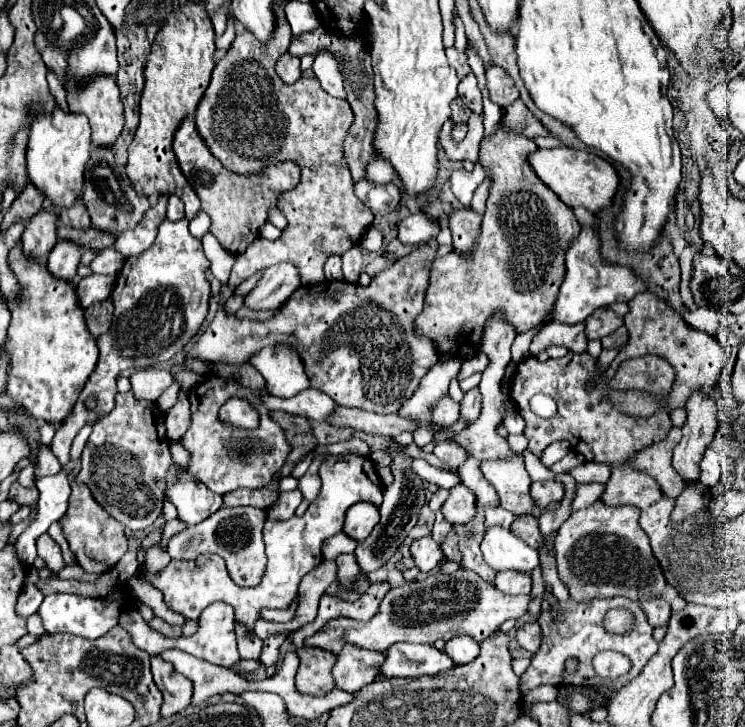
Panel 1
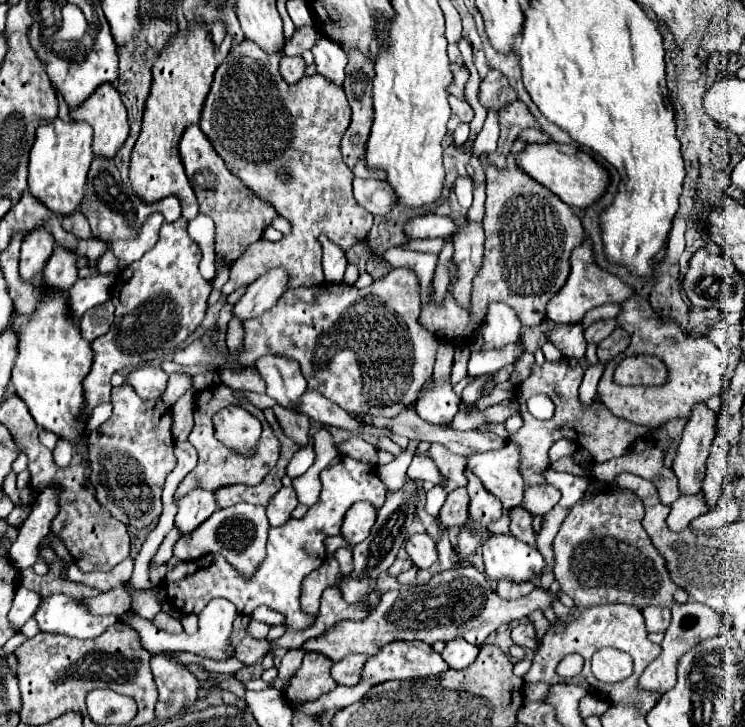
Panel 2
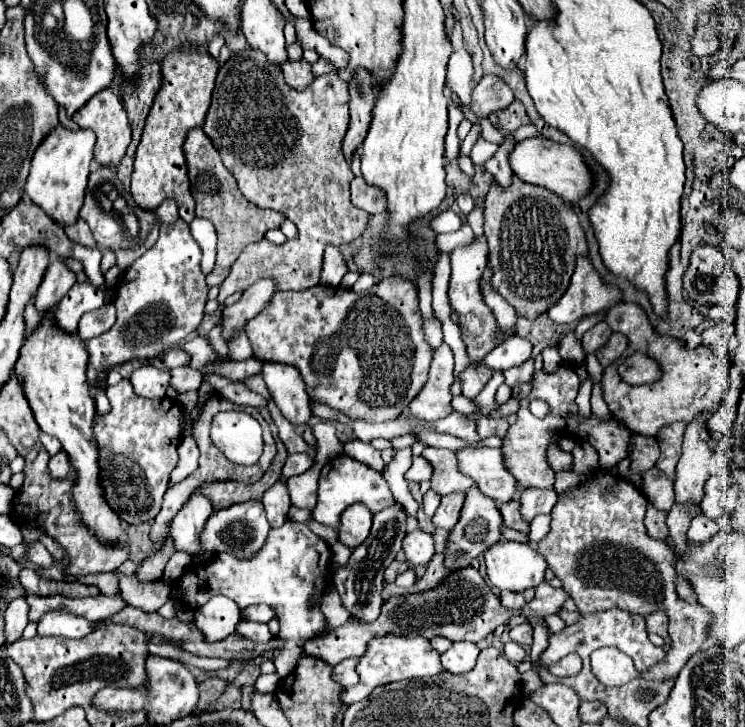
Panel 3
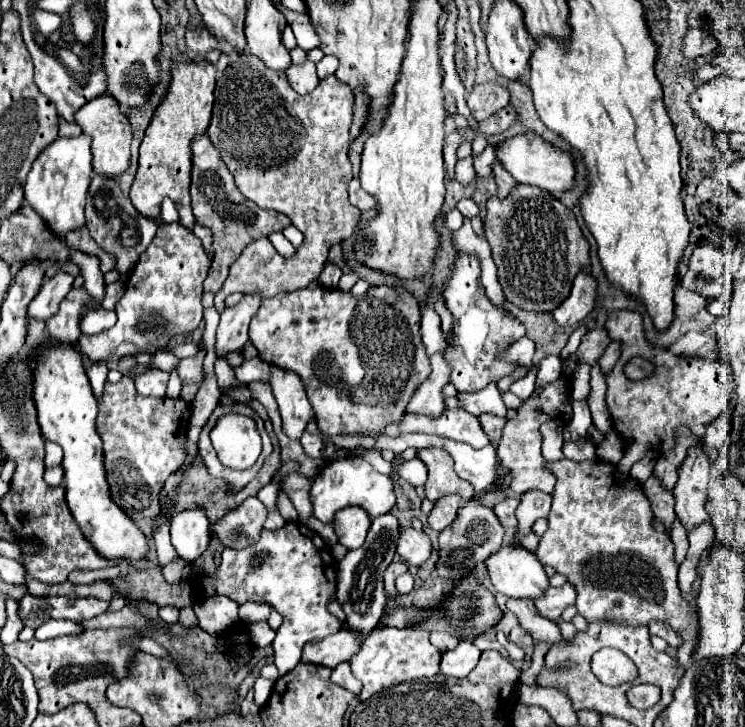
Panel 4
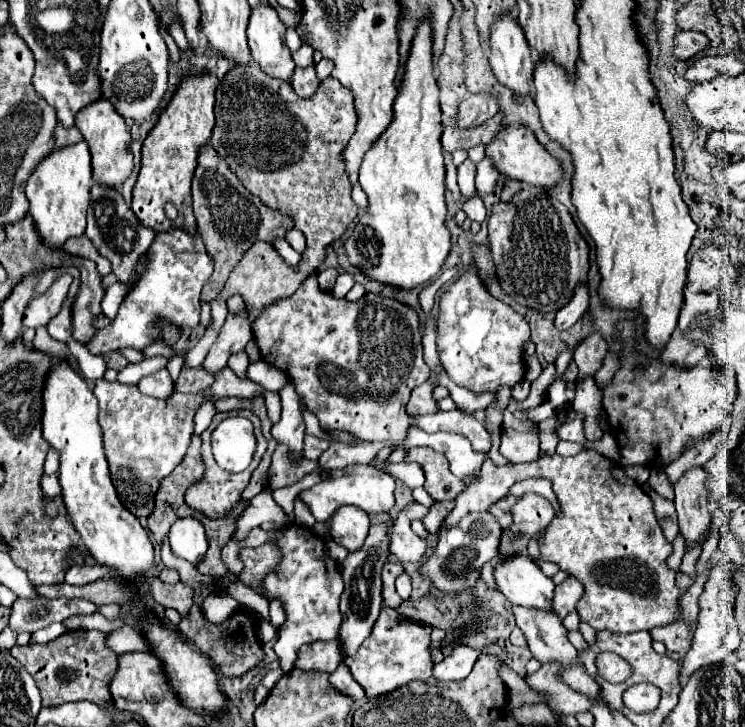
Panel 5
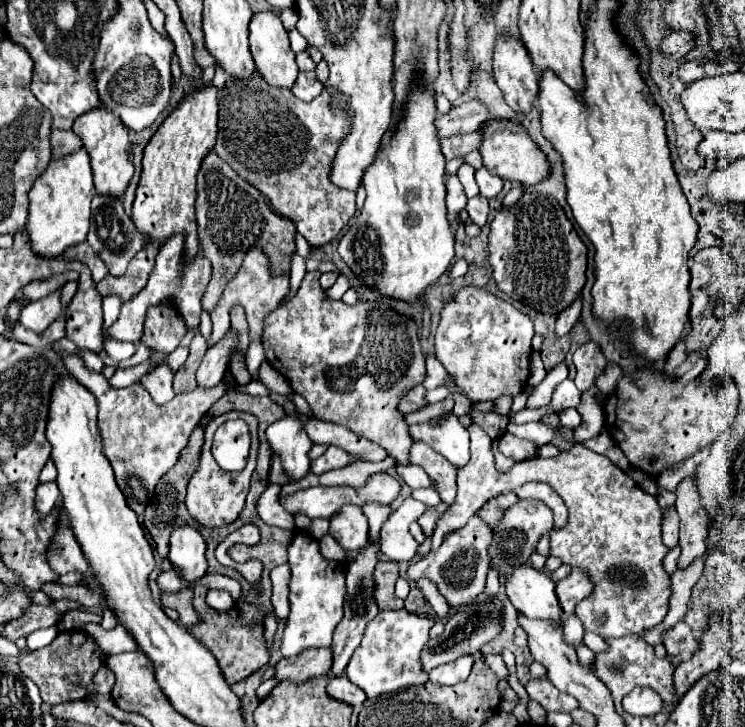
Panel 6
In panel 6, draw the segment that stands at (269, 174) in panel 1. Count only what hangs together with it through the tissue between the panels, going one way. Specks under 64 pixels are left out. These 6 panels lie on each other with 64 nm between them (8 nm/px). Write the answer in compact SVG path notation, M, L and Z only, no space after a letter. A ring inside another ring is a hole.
M214 150L206 154L202 160L198 178L196 178L196 222L198 222L198 236L200 248L204 256L212 262L212 278L206 286L202 306L204 310L212 312L216 300L220 300L226 284L234 278L242 260L248 250L260 246L272 260L272 266L278 274L290 272L290 254L294 248L294 234L296 226L290 218L276 214L268 200L252 188L246 180L242 180Z

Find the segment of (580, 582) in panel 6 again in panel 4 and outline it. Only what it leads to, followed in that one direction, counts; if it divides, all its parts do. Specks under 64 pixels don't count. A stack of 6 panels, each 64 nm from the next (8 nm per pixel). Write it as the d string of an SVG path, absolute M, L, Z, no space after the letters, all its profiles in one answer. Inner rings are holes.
M566 582L566 584L560 586L560 588L552 588L552 586L546 588L546 590L544 590L544 596L540 596L540 598L534 602L534 606L536 606L536 610L538 610L540 616L554 620L554 618L560 618L562 610L564 610L566 606L574 604L574 600L576 600L576 590L572 588L572 584Z

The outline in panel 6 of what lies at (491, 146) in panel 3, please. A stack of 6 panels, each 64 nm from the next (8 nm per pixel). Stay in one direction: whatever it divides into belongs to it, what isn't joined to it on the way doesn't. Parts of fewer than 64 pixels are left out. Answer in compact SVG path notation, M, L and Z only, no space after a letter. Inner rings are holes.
M484 166L476 170L476 182L478 182L478 188L480 188L480 194L484 198L494 198L500 190L502 190L502 180L494 174L490 174Z

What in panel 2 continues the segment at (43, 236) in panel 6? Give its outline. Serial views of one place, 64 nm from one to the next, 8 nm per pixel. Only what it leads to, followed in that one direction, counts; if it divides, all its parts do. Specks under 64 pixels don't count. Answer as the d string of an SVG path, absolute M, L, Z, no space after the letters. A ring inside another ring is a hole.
M60 118L36 128L36 140L30 150L28 190L58 216L70 214L84 198L86 174L92 154L92 126L88 122L62 122Z

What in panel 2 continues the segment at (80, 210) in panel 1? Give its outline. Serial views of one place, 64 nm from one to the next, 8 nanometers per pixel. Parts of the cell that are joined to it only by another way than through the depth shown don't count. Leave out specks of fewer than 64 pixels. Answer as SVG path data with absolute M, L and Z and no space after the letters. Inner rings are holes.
M76 210L76 212L68 214L68 216L62 216L62 226L64 226L68 232L72 232L72 234L76 234L76 236L80 236L80 238L90 238L90 236L92 236L90 224L88 224L86 216L84 216L80 210Z

